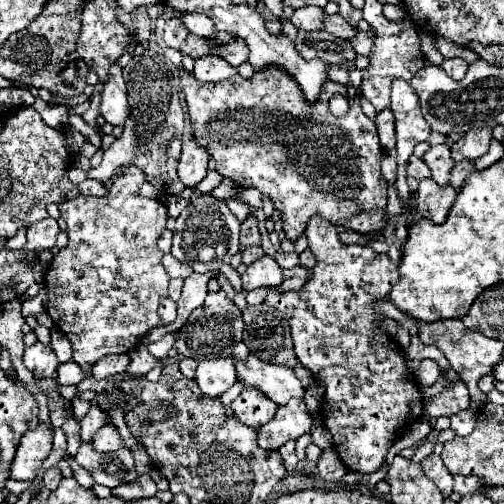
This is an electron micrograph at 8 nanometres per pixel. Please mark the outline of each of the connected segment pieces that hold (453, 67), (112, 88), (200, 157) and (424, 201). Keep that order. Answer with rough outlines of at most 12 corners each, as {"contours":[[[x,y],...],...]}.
{"contours":[[[449,58],[441,68],[455,80],[467,72],[467,62]],[[117,64],[101,94],[101,116],[113,126],[129,118],[127,86]],[[193,138],[183,142],[179,178],[195,188],[205,178],[209,152]],[[421,182],[415,208],[423,218],[443,224],[457,198],[453,186]]]}

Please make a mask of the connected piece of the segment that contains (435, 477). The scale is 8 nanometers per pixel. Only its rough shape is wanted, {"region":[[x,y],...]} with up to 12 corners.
{"region":[[437,454],[421,460],[425,476],[443,498],[453,494],[453,476]]}

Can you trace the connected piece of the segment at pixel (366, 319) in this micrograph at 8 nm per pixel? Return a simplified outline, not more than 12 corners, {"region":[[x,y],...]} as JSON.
{"region":[[305,228],[303,288],[271,290],[347,470],[375,472],[421,416],[377,322],[399,270]]}

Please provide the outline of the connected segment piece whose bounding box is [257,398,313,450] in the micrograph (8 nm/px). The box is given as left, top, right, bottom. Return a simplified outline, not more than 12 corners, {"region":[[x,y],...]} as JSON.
{"region":[[303,398],[279,406],[259,428],[263,450],[311,432],[311,412]]}

